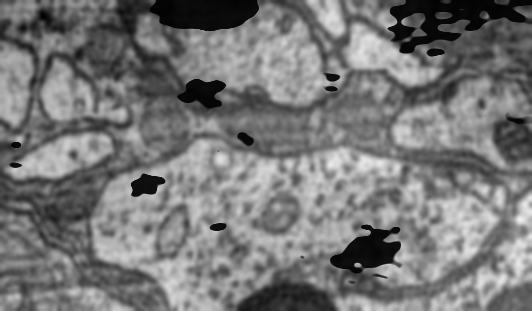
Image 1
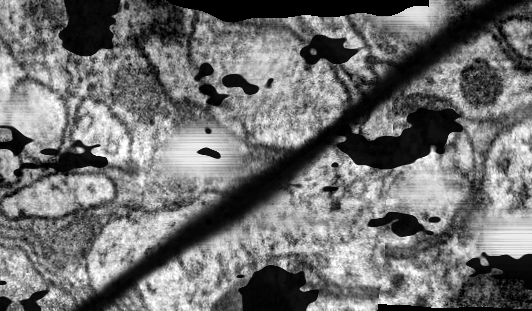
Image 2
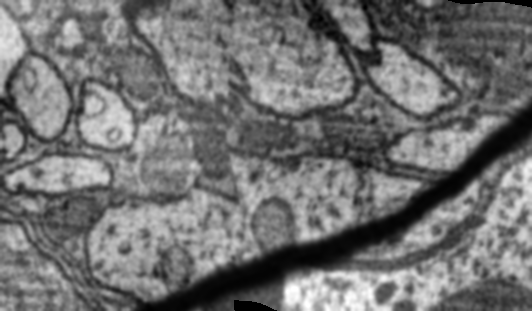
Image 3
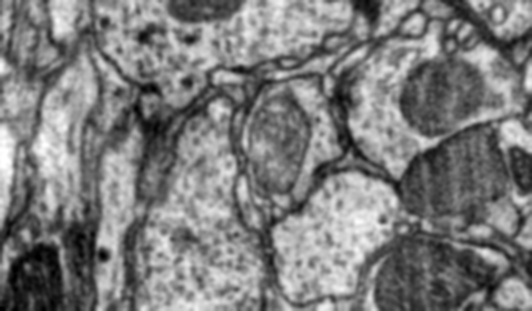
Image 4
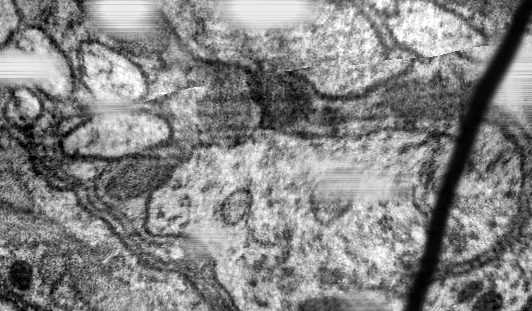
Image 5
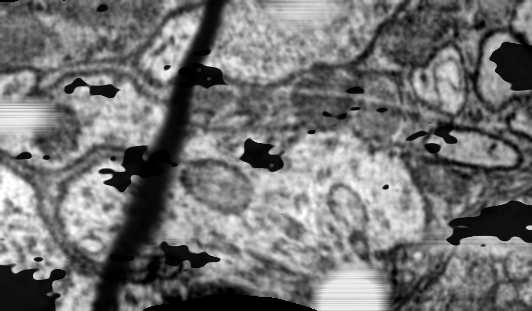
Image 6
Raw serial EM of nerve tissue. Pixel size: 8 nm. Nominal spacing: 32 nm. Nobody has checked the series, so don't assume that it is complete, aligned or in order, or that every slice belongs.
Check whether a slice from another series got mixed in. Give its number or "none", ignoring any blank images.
4

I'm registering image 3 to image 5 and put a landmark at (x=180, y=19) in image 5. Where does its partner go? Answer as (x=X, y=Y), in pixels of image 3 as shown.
(x=166, y=53)

